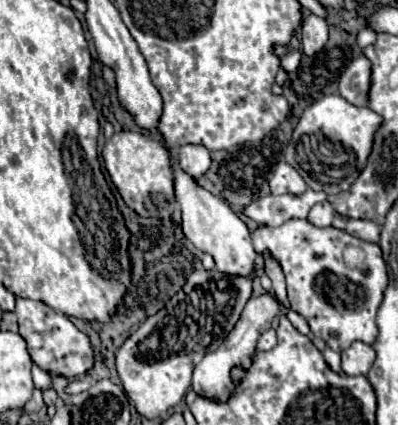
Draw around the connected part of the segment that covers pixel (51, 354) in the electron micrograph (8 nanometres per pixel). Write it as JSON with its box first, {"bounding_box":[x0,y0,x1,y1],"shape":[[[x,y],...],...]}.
{"bounding_box":[16,299,94,379],"shape":[[[16,299],[16,317],[18,317],[18,327],[20,335],[26,341],[28,353],[32,361],[46,373],[54,375],[64,375],[66,379],[86,375],[94,367],[94,347],[66,315],[56,313],[42,301],[32,301],[32,299]]]}

